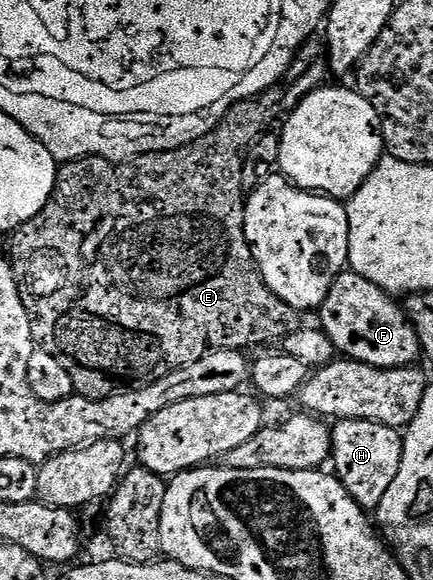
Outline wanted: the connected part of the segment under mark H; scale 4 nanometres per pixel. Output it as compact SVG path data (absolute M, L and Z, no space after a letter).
M362 419L336 421L331 426L332 449L330 465L346 491L366 511L375 511L382 503L382 495L394 483L404 454L404 439L399 429L391 429L382 423L370 423Z

